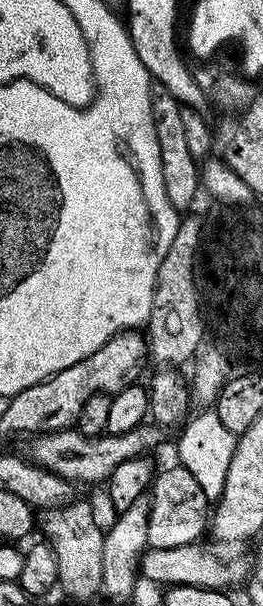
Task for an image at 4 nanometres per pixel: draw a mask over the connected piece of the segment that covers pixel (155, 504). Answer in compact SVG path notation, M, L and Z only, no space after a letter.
M181 464L157 473L150 487L148 545L151 548L182 548L201 541L210 526L210 501L195 477Z

